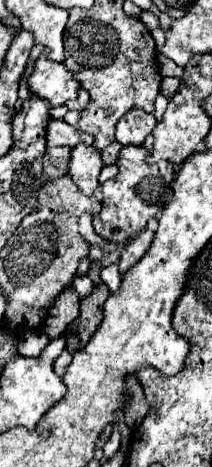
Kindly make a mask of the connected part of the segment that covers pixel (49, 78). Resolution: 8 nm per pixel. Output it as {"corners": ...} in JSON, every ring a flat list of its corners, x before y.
{"corners":[[42,51,38,57,36,67,28,77,28,91,40,99,46,99,50,107,58,107,76,97,80,83,66,71,64,63,54,63,46,55,48,53]]}

